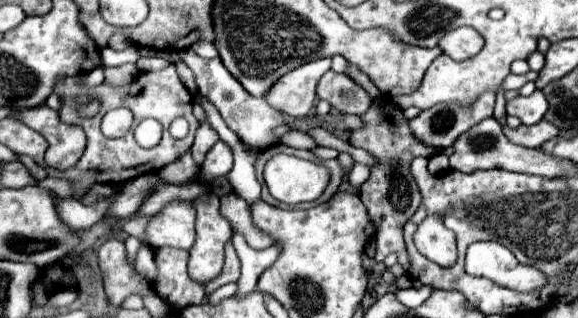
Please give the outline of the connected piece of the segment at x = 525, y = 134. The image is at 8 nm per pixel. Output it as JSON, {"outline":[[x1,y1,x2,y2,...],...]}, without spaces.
{"outline":[[541,119,539,123,527,127,527,125,519,125,517,129,509,129,507,125,503,127,503,133,505,137,511,141,511,143,517,143,517,145,523,145,523,147,541,147,545,141,561,135,561,129,557,129,555,125,551,125,549,121]]}

